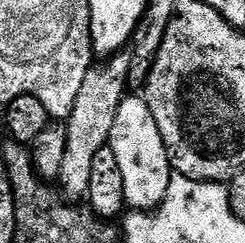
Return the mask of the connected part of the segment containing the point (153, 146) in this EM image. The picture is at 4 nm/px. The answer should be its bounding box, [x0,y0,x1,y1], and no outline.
[108,94,172,212]

